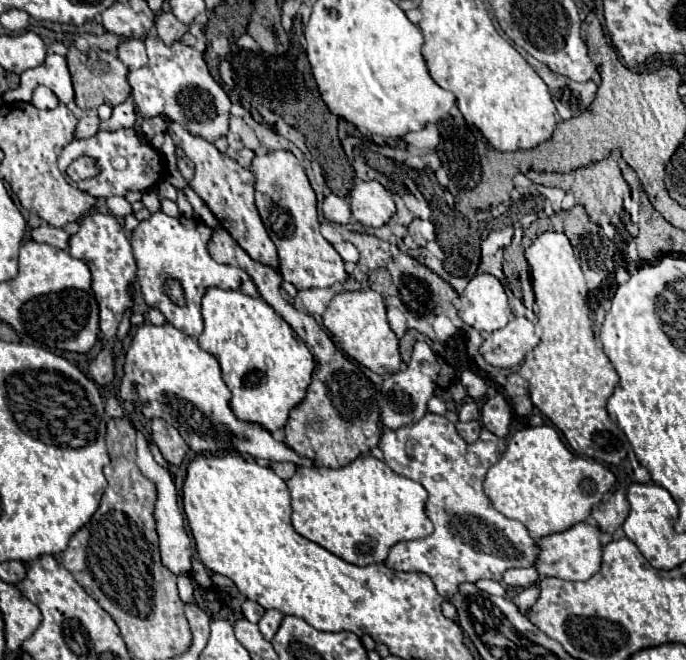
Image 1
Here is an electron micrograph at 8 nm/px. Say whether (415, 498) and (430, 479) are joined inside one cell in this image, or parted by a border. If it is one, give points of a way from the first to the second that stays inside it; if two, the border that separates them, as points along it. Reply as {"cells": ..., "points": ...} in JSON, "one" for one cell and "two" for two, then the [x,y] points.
{"cells":"two","points":[[390,467],[397,475],[417,481],[427,490],[428,497],[425,515],[431,520],[434,527],[433,533],[428,536]]}

